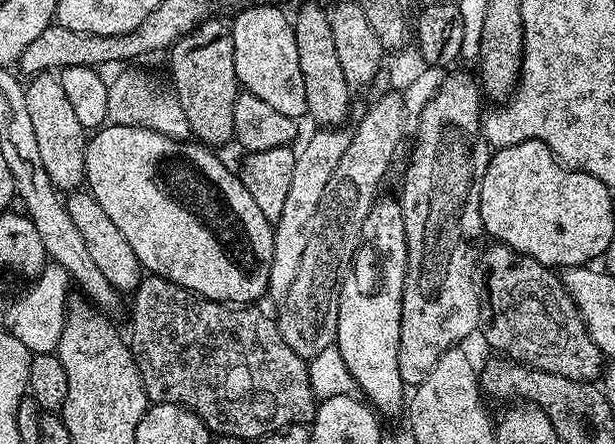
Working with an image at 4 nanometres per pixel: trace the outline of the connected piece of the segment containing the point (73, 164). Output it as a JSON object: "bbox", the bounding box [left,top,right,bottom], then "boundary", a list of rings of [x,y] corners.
{"bbox":[25,74,89,193],"boundary":[[[58,74],[32,75],[25,88],[25,100],[29,107],[30,120],[33,121],[34,136],[37,137],[38,152],[41,153],[41,165],[45,167],[49,181],[63,193],[82,188],[87,177],[85,153],[89,131],[81,125],[81,121],[77,121],[77,116],[65,98],[65,89],[61,89]]]}

